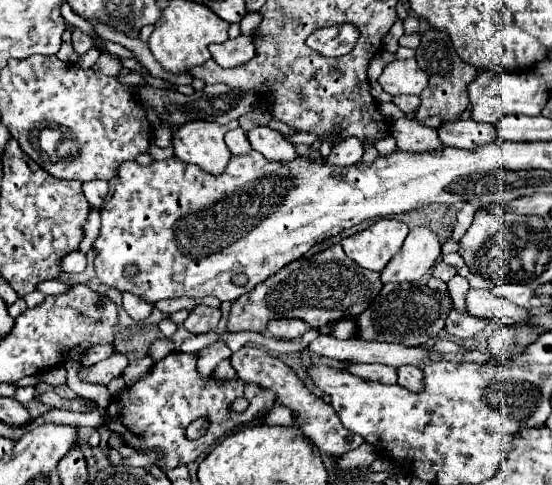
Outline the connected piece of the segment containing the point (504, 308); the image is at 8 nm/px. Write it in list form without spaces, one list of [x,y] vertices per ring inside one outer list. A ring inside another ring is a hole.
[[[470,288],[466,292],[466,308],[472,316],[480,316],[480,318],[508,318],[516,324],[532,324],[536,326],[534,318],[530,314],[524,312],[524,308],[506,302],[504,298],[494,296],[490,290],[474,290]]]

